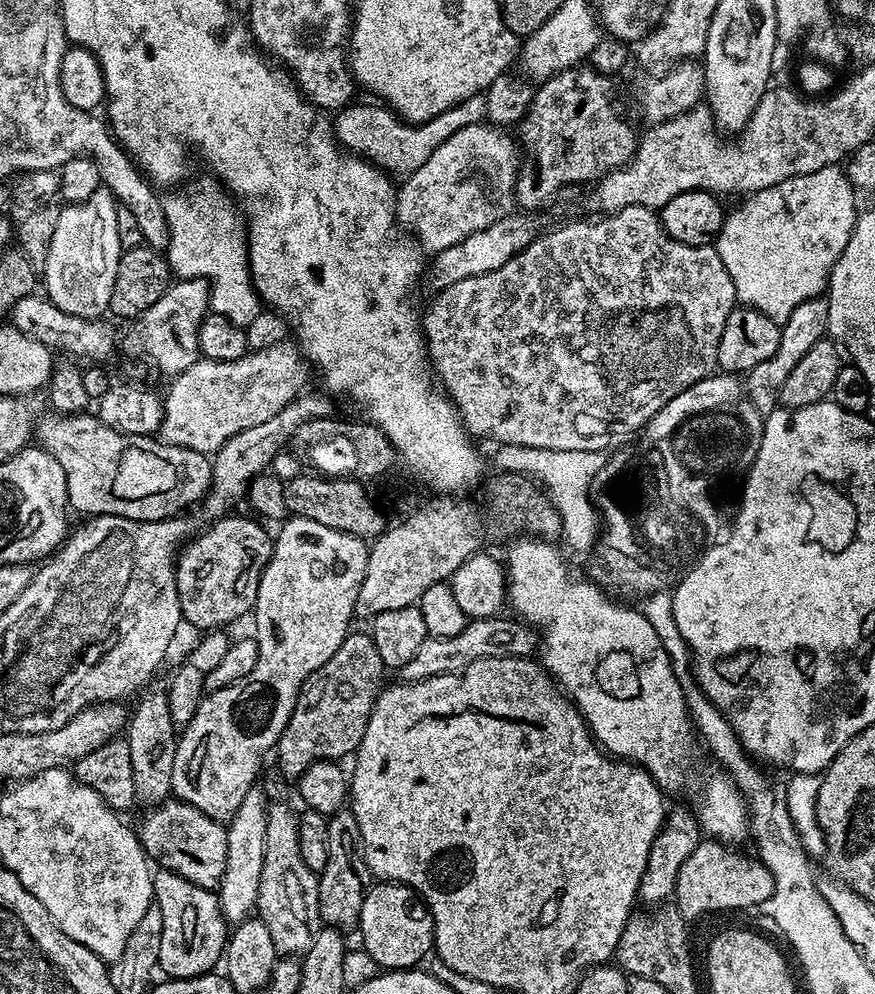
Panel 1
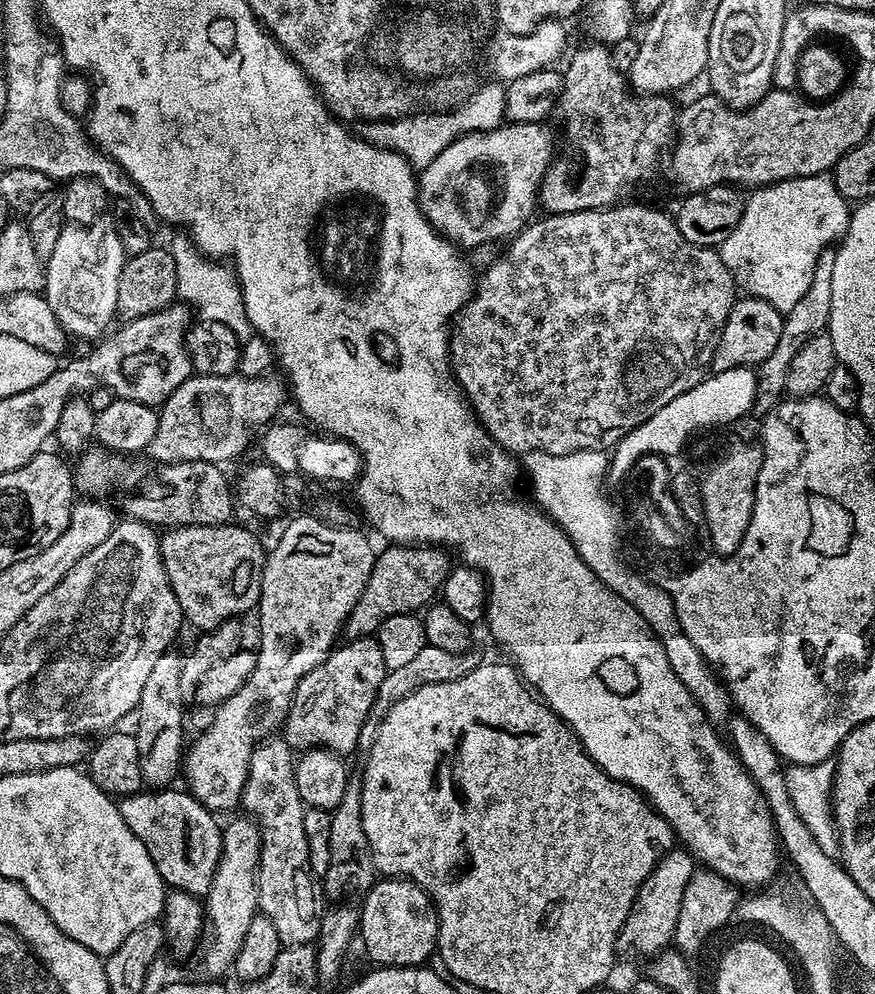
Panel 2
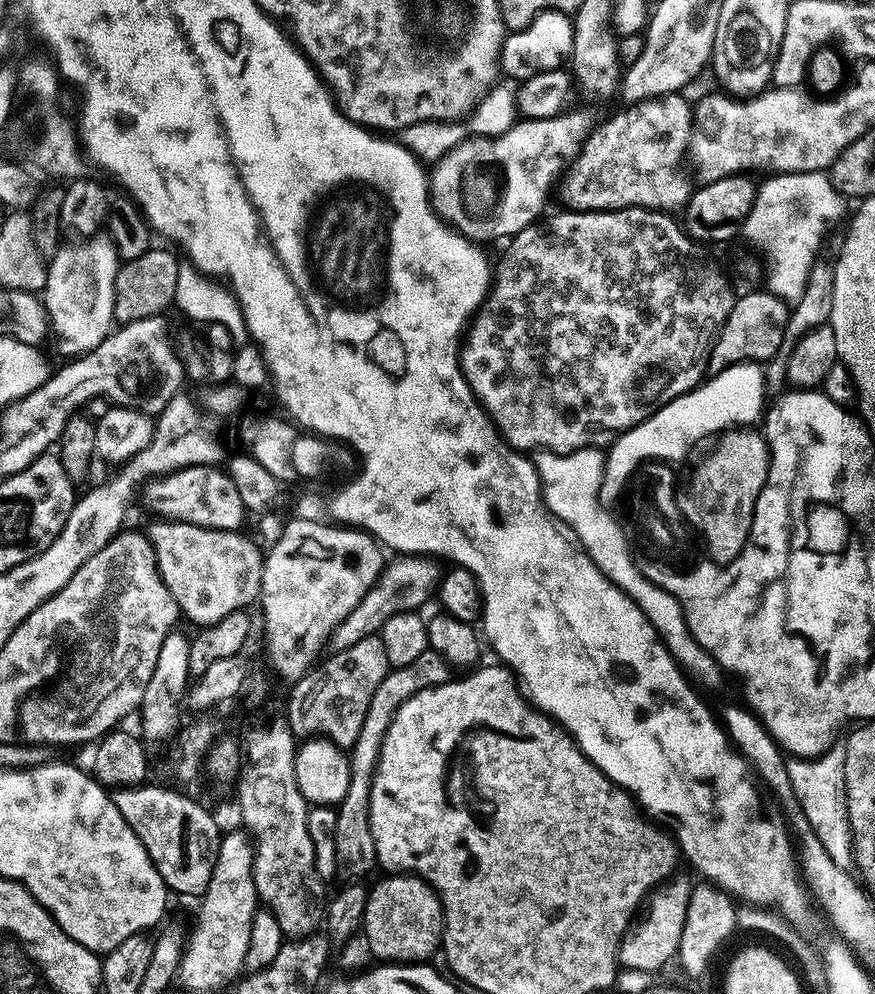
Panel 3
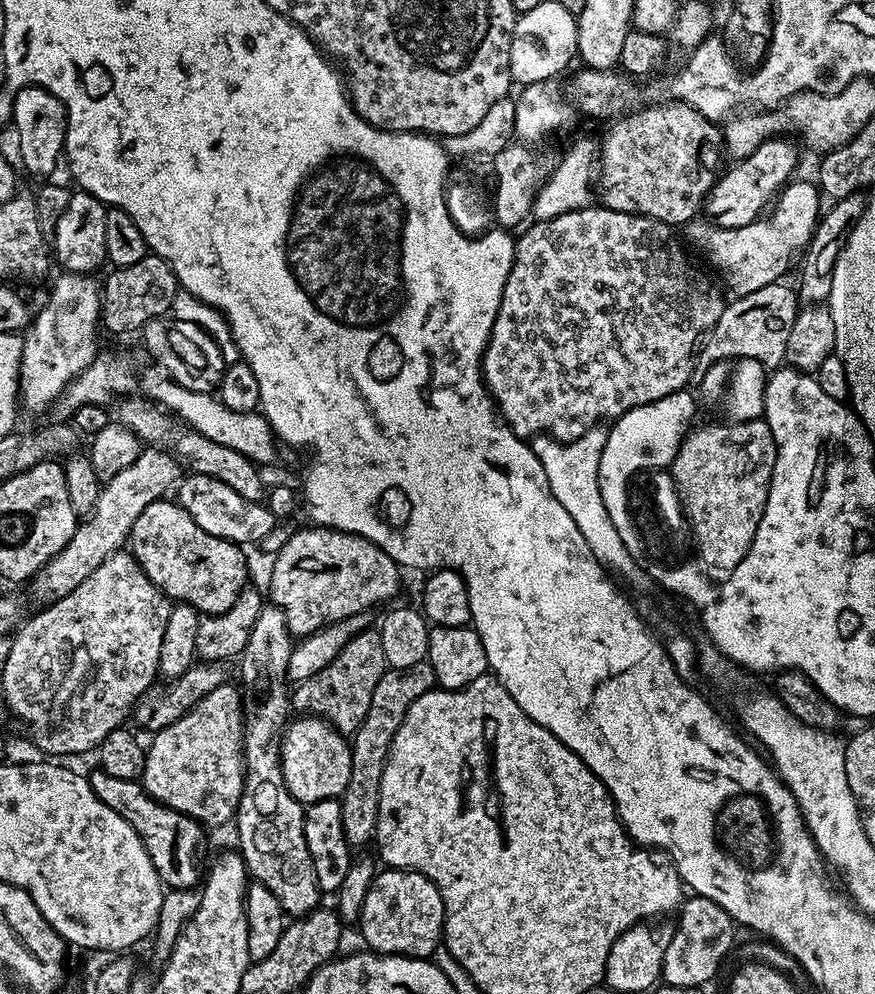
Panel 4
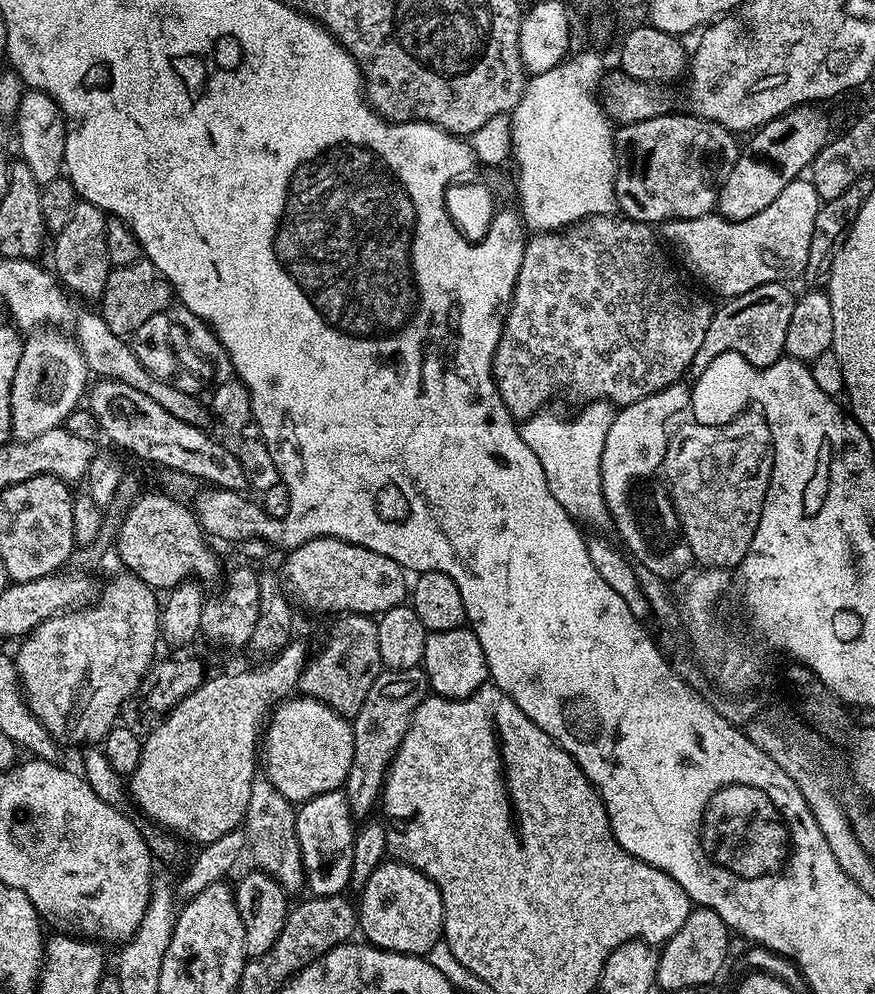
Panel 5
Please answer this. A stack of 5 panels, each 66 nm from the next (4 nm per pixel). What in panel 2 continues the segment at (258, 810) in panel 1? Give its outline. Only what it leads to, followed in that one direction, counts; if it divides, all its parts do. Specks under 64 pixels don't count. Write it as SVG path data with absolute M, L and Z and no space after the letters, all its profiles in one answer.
M245 819L232 820L222 828L224 841L220 847L220 861L206 897L206 939L202 944L204 957L200 960L200 968L208 978L220 978L227 968L229 971L235 965L242 938L250 922L258 915L256 873L260 856L260 830L254 819Z

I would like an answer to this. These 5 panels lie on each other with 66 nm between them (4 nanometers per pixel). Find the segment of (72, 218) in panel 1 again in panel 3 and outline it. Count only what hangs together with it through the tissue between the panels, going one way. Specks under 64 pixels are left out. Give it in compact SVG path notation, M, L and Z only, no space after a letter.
M97 234L83 244L85 245L82 248L61 247L51 258L46 286L42 293L42 303L48 314L51 335L56 335L56 348L64 358L83 356L85 352L94 350L94 346L104 341L114 328L114 282L118 267L116 247L104 234Z

